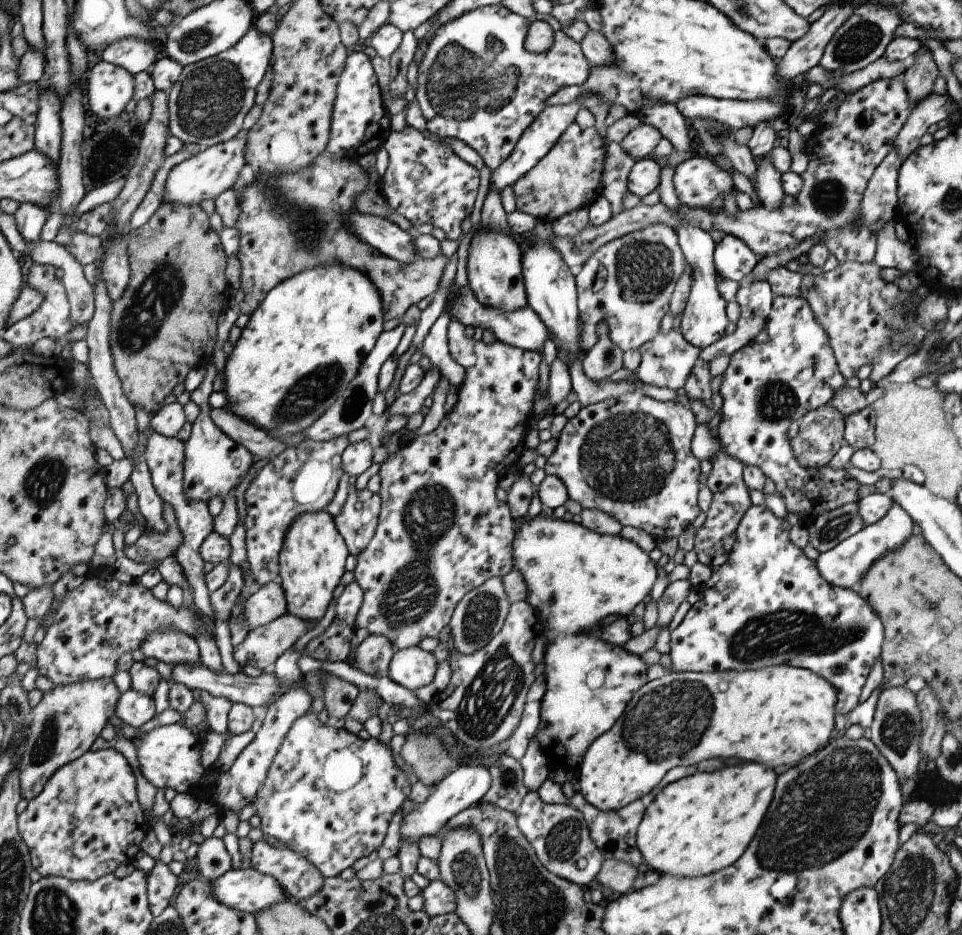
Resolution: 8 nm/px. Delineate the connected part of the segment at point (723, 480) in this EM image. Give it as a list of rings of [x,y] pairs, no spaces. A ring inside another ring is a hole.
[[[707,423],[695,425],[689,449],[691,449],[691,453],[697,461],[706,460],[711,465],[711,469],[706,476],[706,485],[712,492],[712,498],[706,511],[705,521],[701,527],[696,528],[692,550],[696,554],[697,562],[714,569],[725,562],[725,558],[734,543],[738,522],[751,505],[749,490],[742,479],[741,464],[737,462],[736,458],[730,457],[724,451],[724,448],[719,445],[715,430],[711,430]]]

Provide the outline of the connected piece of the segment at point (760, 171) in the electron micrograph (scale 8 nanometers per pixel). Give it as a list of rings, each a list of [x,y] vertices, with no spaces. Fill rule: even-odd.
[[[768,157],[757,158],[757,160],[753,158],[753,162],[755,162],[757,170],[750,183],[759,205],[769,212],[781,208],[782,199],[785,196],[779,179],[781,173],[775,170],[775,166],[771,164]]]

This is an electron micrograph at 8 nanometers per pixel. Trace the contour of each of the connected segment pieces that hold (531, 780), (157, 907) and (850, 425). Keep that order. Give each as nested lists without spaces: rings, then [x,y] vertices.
[[[533,738],[528,742],[524,755],[519,758],[522,768],[522,783],[527,792],[536,792],[541,783],[548,778],[551,770],[545,756],[540,751],[538,742]]]
[[[157,860],[155,866],[147,873],[146,896],[152,917],[157,917],[163,908],[169,906],[179,879],[171,874],[167,865],[162,864],[160,860]]]
[[[869,406],[844,418],[844,443],[854,450],[870,447],[874,441],[875,414]]]

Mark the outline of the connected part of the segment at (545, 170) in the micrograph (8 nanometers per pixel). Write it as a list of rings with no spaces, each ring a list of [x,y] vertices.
[[[571,122],[539,163],[512,185],[515,211],[551,222],[573,210],[587,208],[601,194],[605,145],[605,139],[594,127],[581,130]]]

